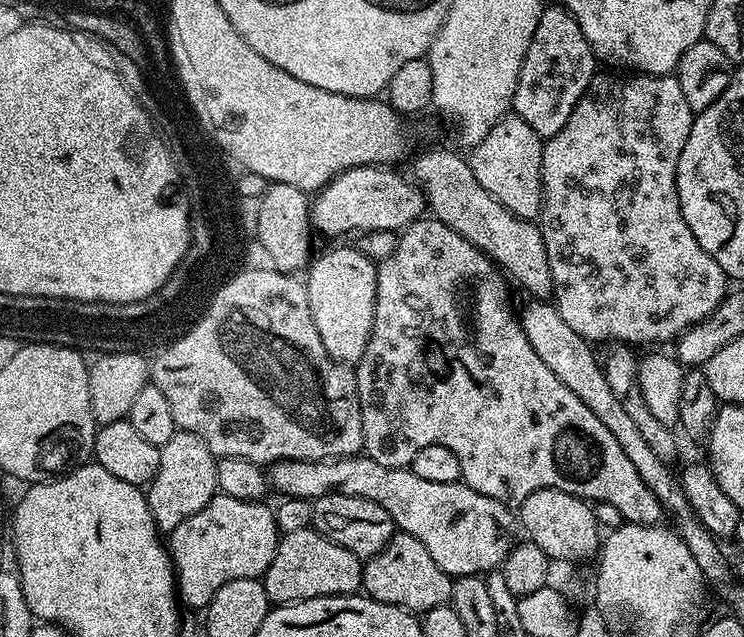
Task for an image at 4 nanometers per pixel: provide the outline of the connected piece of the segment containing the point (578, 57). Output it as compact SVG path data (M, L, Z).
M559 6L545 7L544 12L538 18L538 26L534 26L534 38L526 50L526 58L522 62L522 70L518 74L518 86L514 90L512 108L515 115L520 116L523 122L540 135L547 138L558 134L562 126L566 126L566 121L570 114L574 114L574 106L584 97L588 91L588 84L593 76L598 72L598 61L592 52L590 42L582 34L582 26L572 17L571 12Z

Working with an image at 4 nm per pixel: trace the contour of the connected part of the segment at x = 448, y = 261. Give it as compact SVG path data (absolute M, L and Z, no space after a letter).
M421 218L408 225L399 233L397 249L385 260L379 261L376 270L376 317L372 333L368 339L366 350L362 354L359 364L355 365L356 385L358 386L358 398L360 399L360 413L362 414L362 438L364 439L363 451L374 462L378 462L387 468L406 468L409 467L418 454L426 446L446 446L446 450L451 450L458 457L460 467L460 480L469 484L478 494L486 498L494 498L498 502L509 506L516 506L521 501L529 498L538 490L558 490L565 491L566 494L574 495L587 502L609 503L618 510L624 522L629 524L660 524L665 515L663 506L654 496L654 490L642 482L638 470L634 470L634 462L626 458L622 446L618 446L618 438L602 426L602 422L594 415L594 410L570 390L538 358L538 353L534 346L526 338L526 334L520 325L520 317L508 305L508 288L504 285L505 277L501 269L492 263L490 257L482 250L478 250L462 234L450 230L435 218Z

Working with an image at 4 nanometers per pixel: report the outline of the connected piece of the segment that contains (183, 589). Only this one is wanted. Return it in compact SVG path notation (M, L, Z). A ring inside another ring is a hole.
M223 494L213 496L198 514L190 514L190 518L178 522L166 540L179 599L185 605L188 603L192 608L204 610L226 582L263 577L280 544L281 535L275 511L267 508L264 502L230 498Z

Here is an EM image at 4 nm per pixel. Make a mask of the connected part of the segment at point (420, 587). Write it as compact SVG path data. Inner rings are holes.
M397 531L381 552L363 561L364 579L362 588L367 595L378 602L393 604L413 614L423 614L443 604L448 604L454 596L454 580L430 558L426 546L410 534Z

